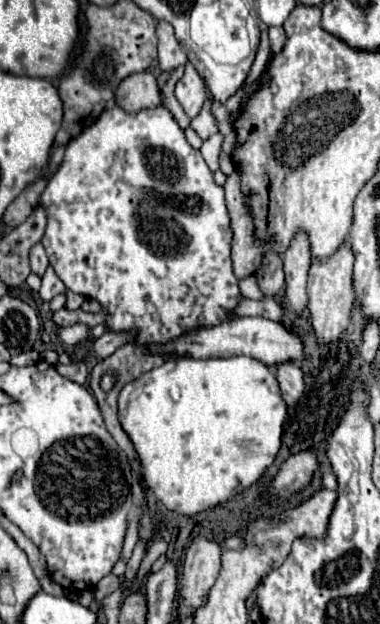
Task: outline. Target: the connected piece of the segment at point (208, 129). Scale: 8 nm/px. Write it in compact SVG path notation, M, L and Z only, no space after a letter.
M206 99L200 115L194 117L192 123L190 123L190 125L194 127L194 131L196 131L202 139L208 139L210 135L214 135L214 133L218 131L218 121L216 121L216 117L212 115L212 105L214 105L214 101L212 101L212 99Z

